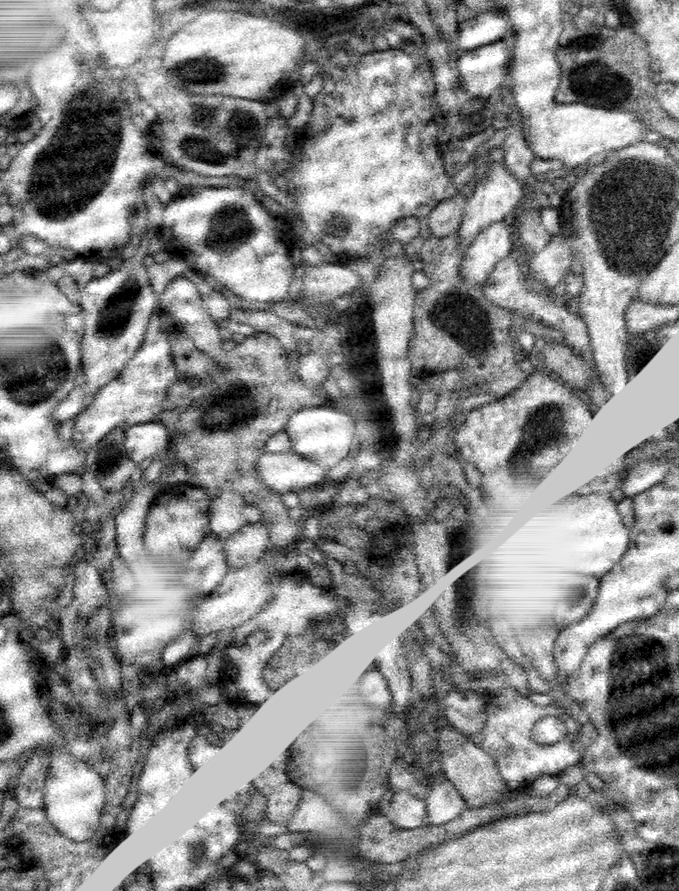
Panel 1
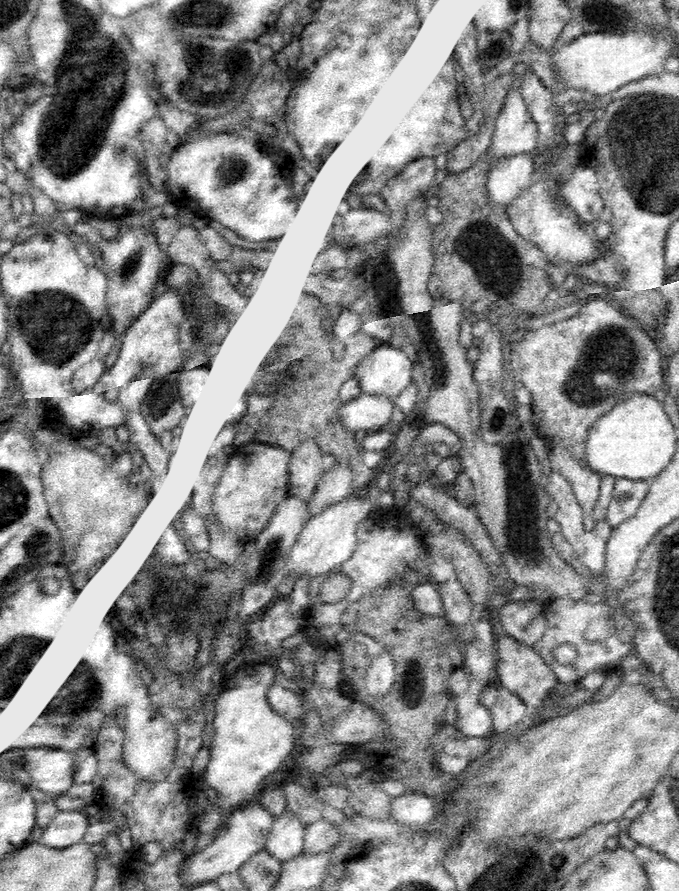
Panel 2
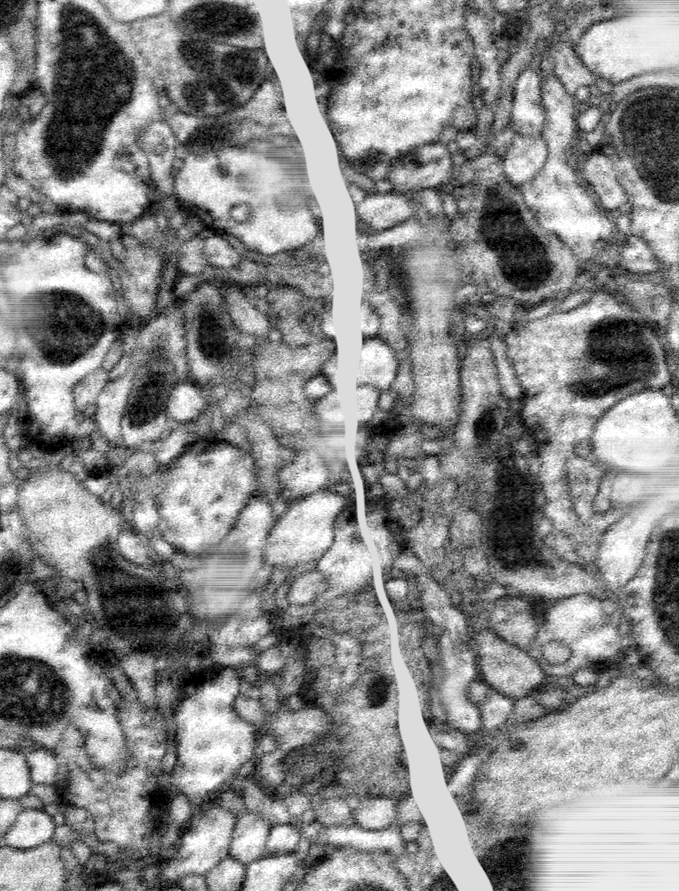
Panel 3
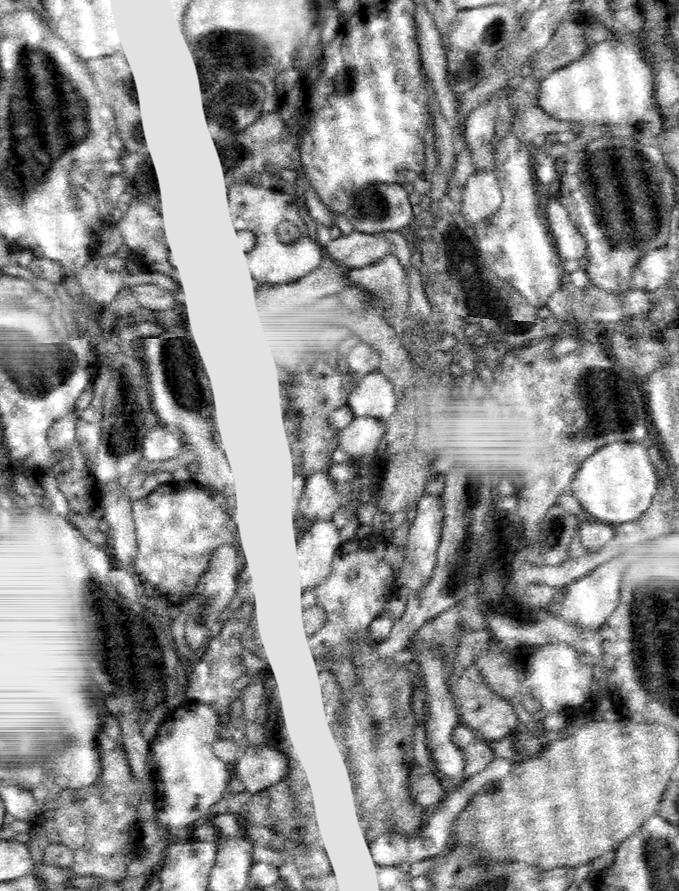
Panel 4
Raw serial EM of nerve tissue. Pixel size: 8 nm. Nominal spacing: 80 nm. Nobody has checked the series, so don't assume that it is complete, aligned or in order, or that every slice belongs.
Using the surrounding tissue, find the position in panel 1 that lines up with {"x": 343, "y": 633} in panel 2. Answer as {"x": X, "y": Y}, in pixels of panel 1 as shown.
{"x": 262, "y": 688}

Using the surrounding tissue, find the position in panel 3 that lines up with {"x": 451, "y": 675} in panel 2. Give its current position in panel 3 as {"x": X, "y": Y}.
{"x": 430, "y": 669}

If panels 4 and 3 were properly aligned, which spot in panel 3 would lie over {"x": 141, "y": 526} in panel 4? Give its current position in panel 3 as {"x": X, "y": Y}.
{"x": 161, "y": 489}

